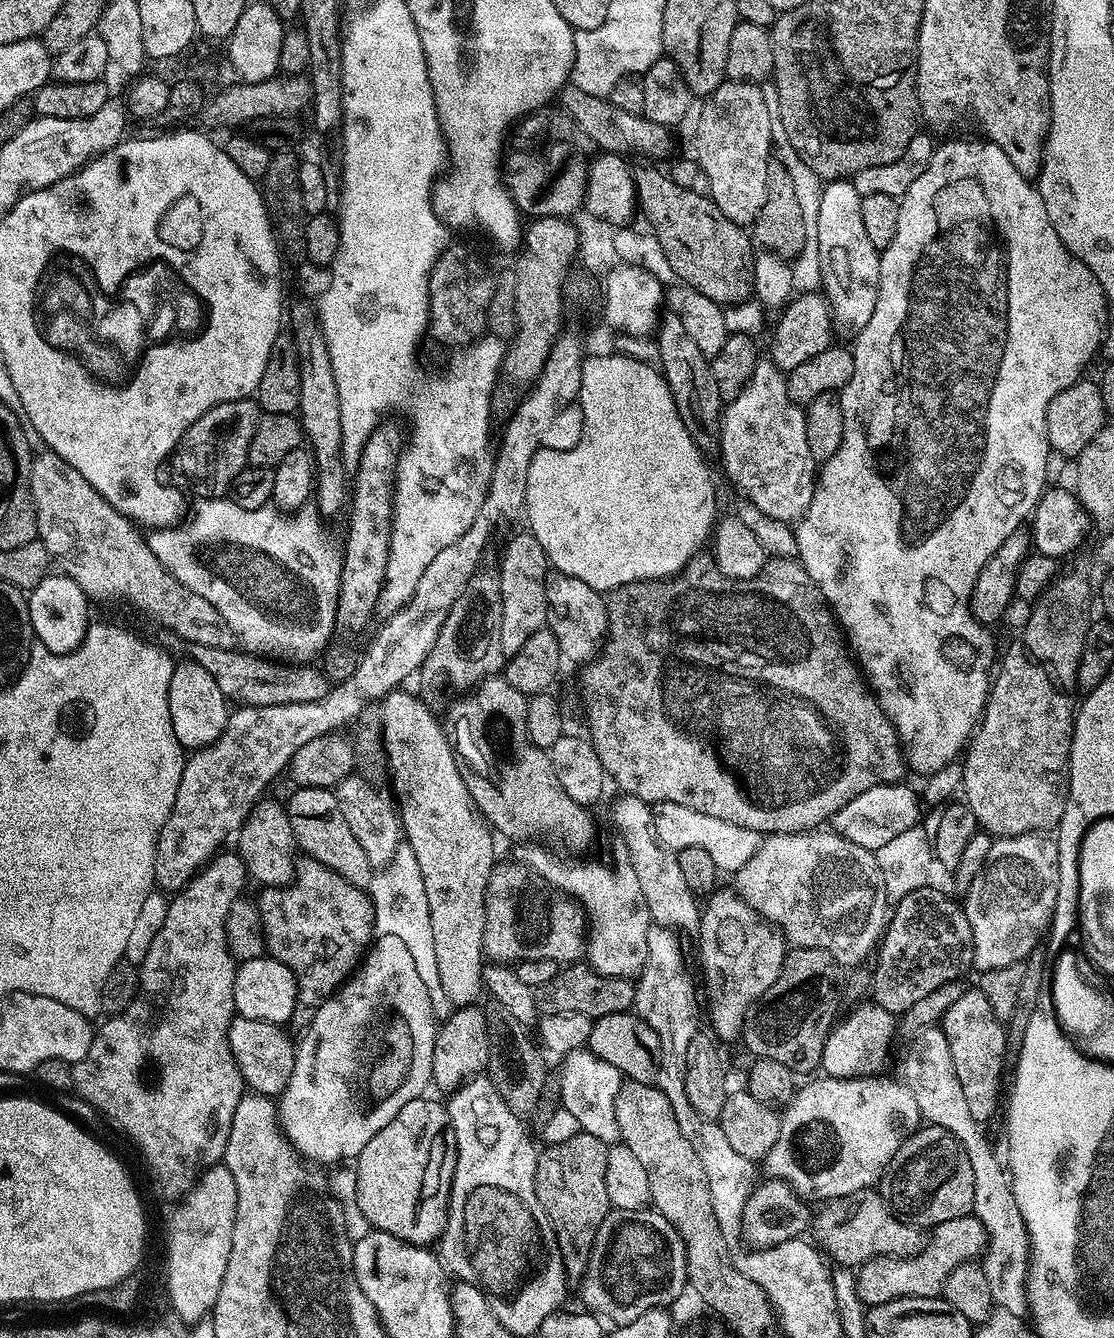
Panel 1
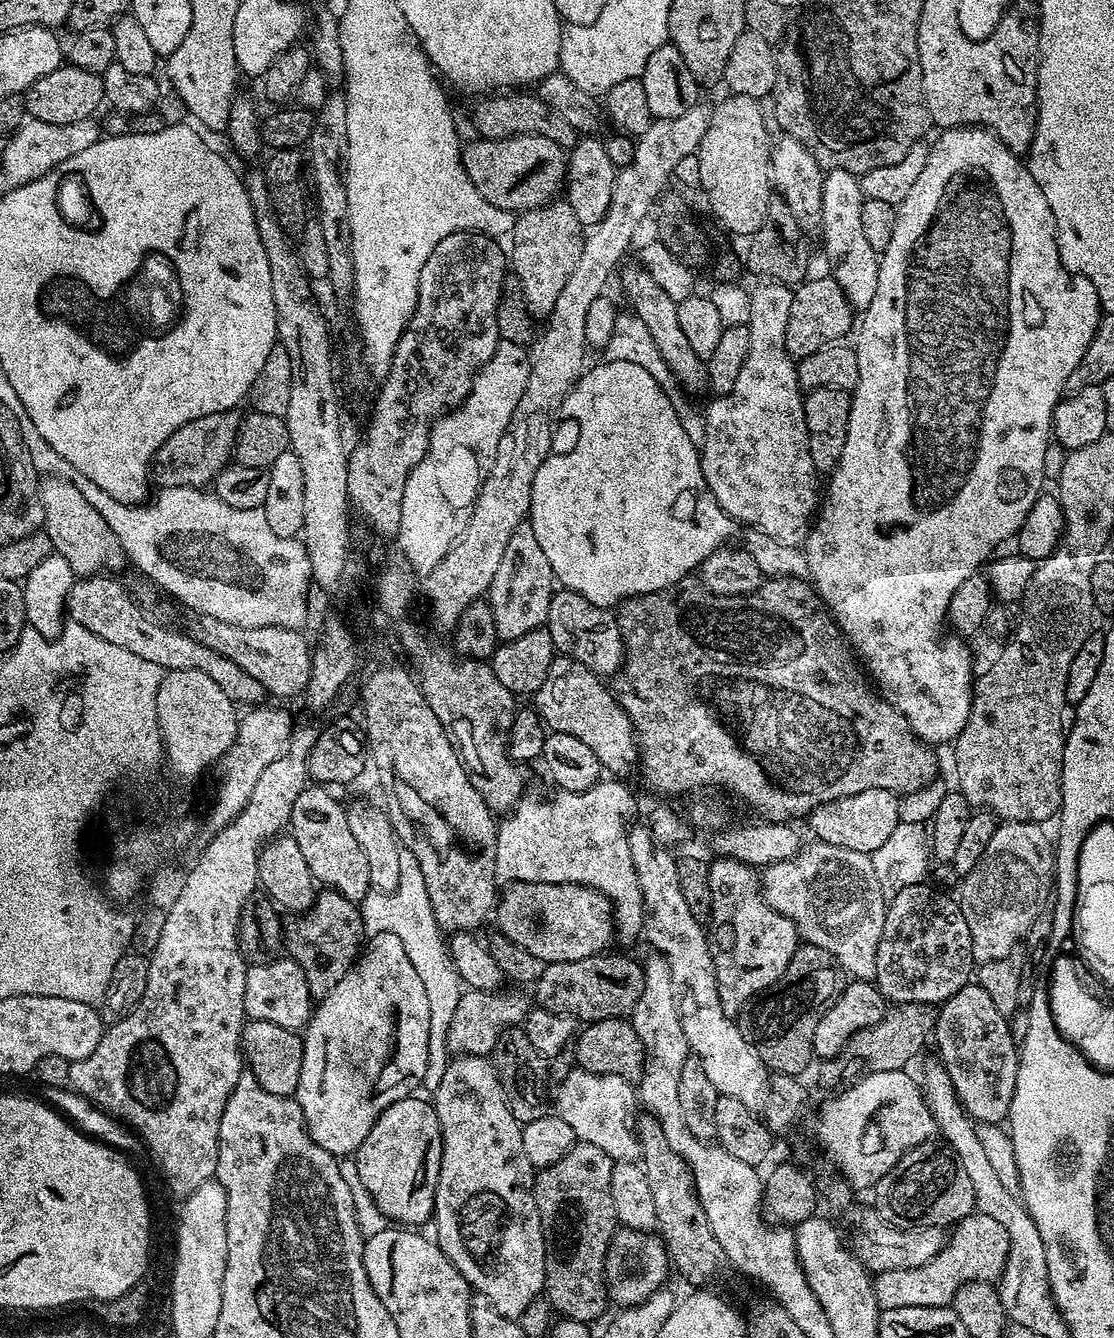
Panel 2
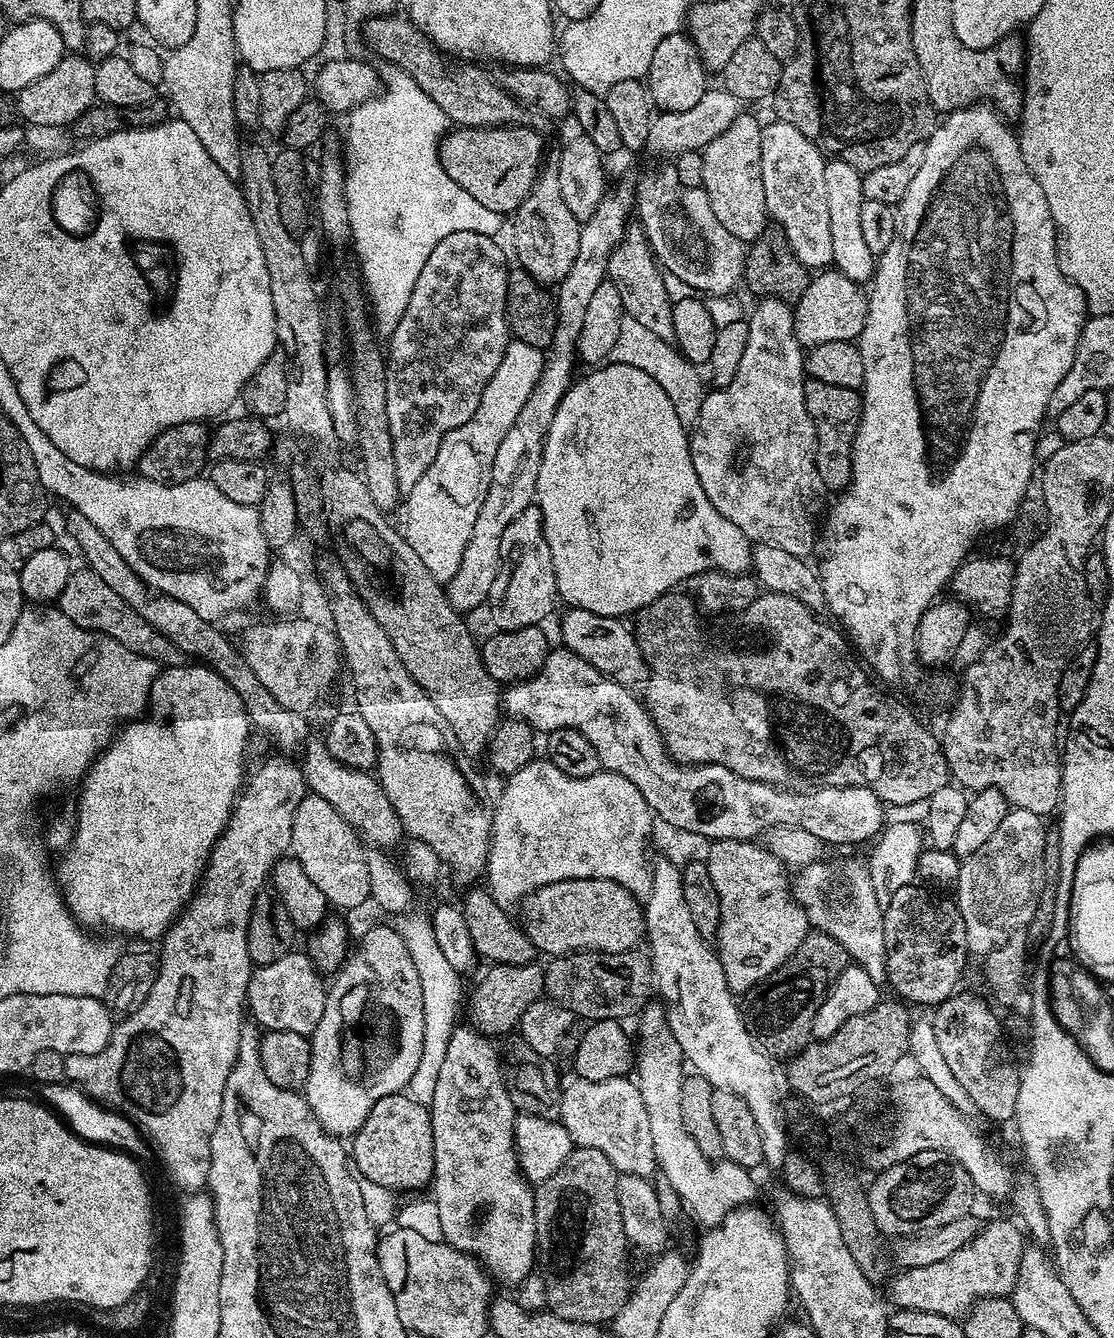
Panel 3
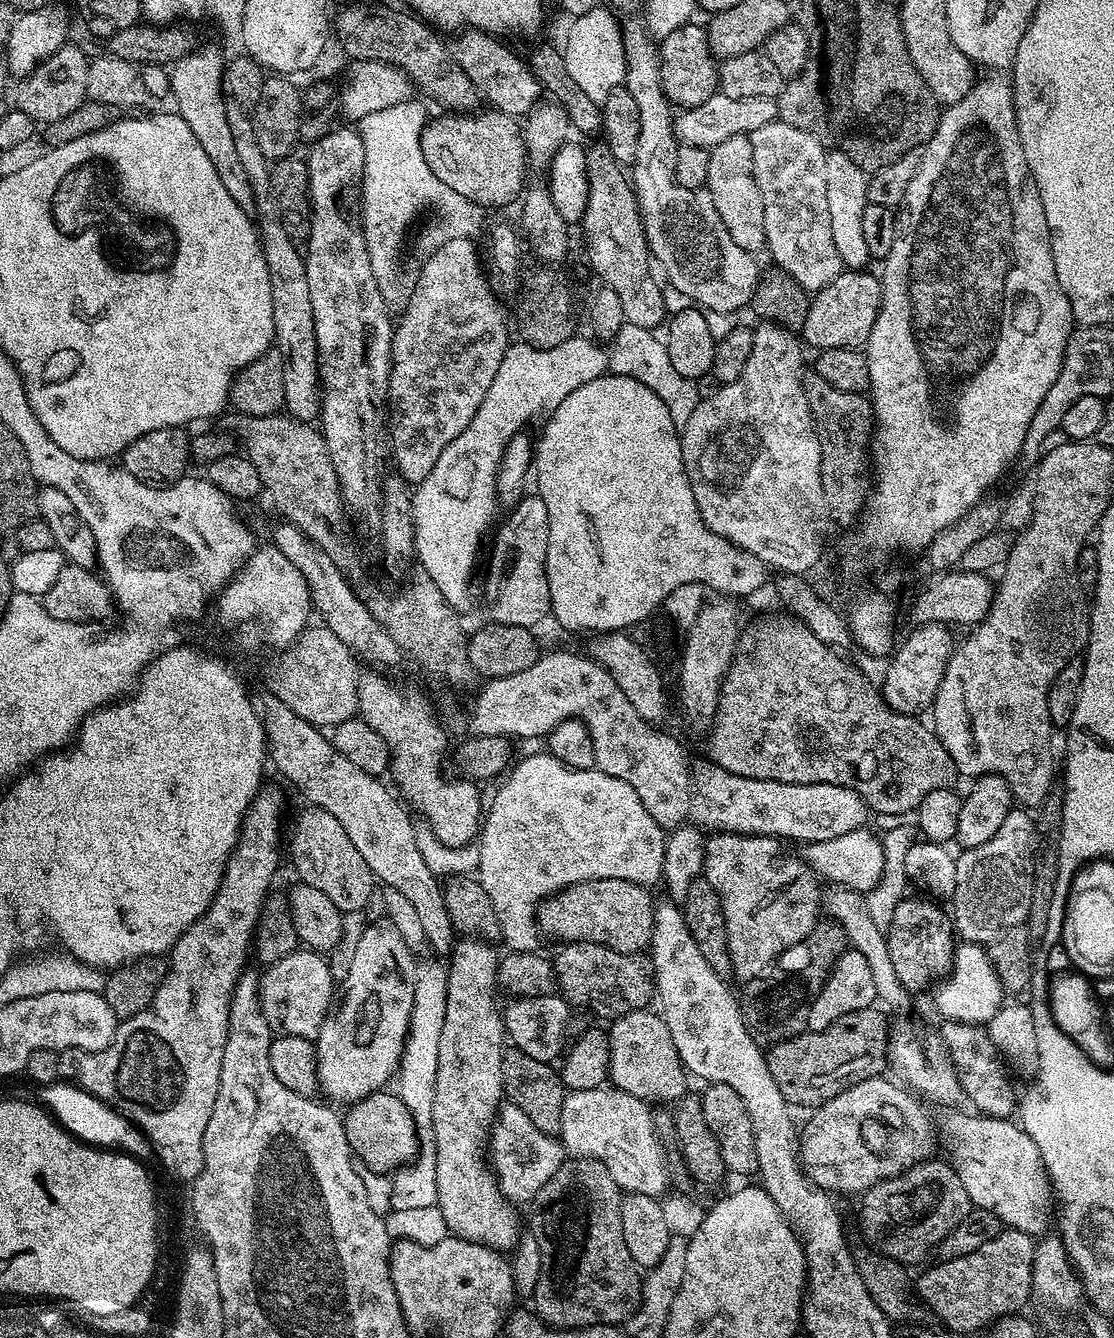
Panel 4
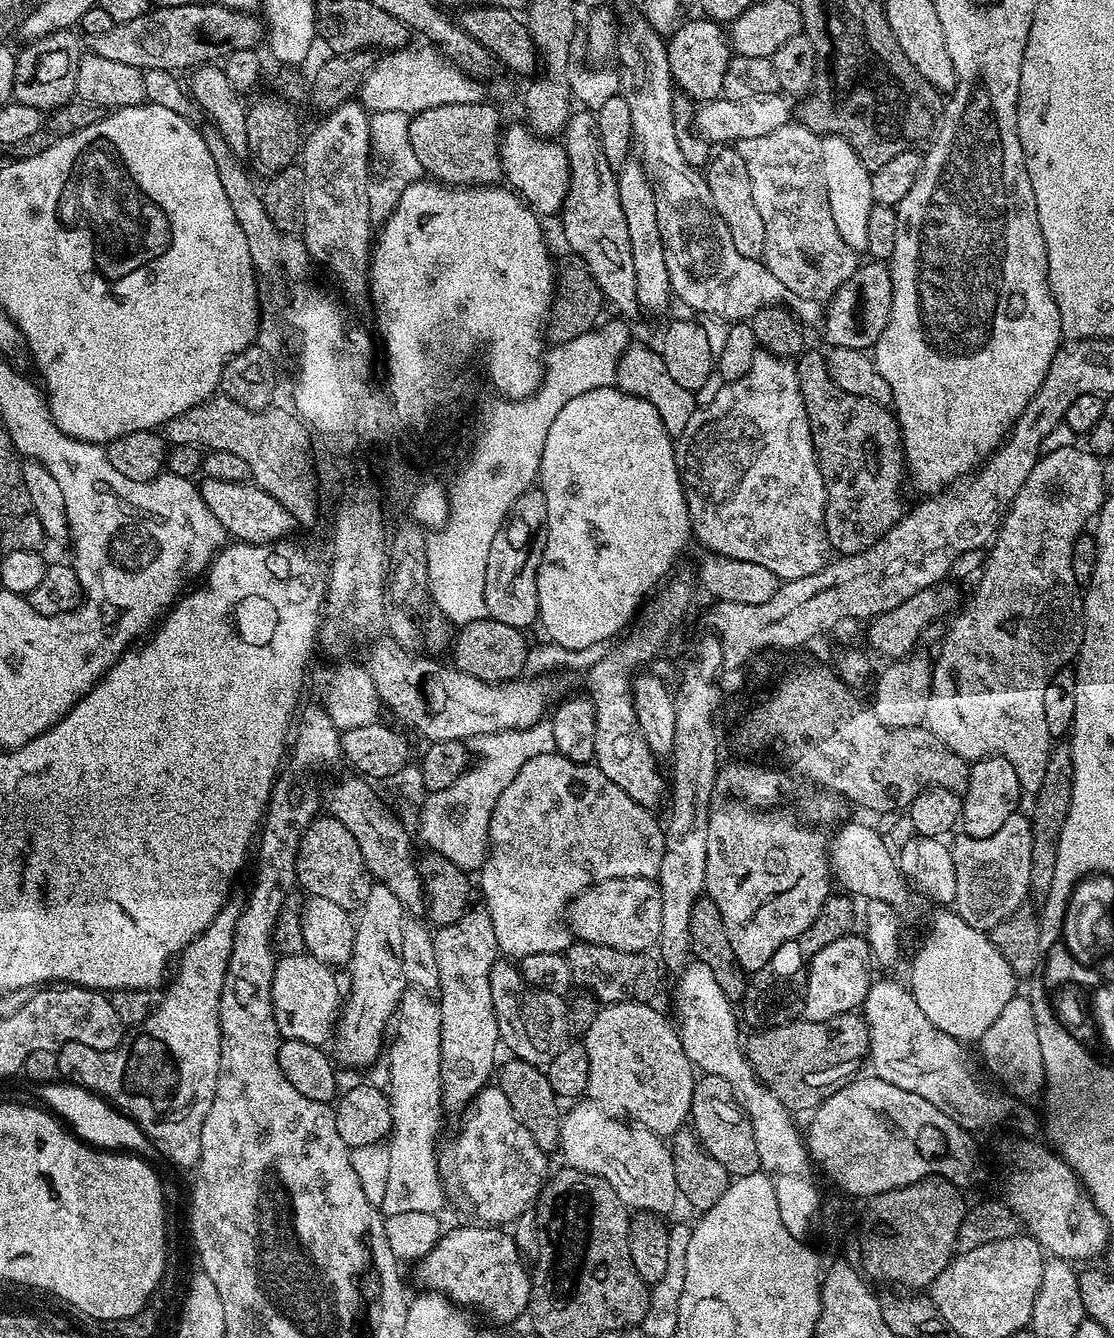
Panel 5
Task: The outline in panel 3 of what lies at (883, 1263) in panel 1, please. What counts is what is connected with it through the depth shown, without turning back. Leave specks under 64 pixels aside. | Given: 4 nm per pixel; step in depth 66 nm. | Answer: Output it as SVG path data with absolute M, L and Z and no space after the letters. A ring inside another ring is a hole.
M992 1220L981 1227L971 1244L962 1246L962 1250L954 1250L954 1254L942 1258L942 1262L897 1271L886 1284L890 1304L892 1299L891 1307L960 1318L978 1300L988 1296L1007 1297L1016 1285L1018 1266L1026 1247L1021 1225L1013 1223Z

